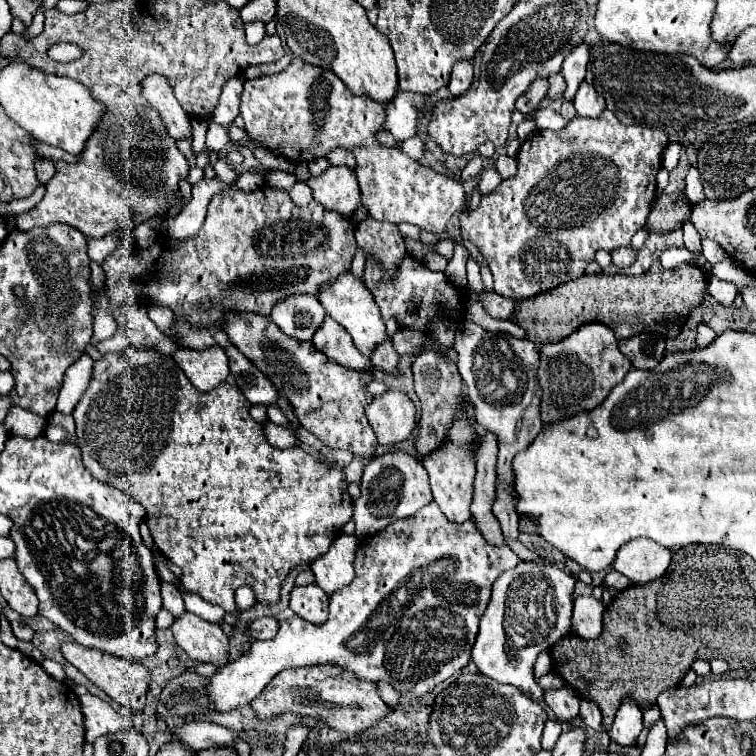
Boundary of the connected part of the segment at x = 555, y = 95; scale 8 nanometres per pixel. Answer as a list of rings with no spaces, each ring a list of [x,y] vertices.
[[[562,74],[550,76],[550,78],[548,78],[548,84],[550,84],[550,88],[548,88],[548,92],[546,92],[546,98],[548,98],[548,100],[560,100],[560,98],[564,96],[564,90],[566,90],[566,82],[564,82]]]

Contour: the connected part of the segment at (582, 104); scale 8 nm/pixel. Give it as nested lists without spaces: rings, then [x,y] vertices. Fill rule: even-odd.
[[[582,82],[574,100],[572,100],[576,114],[586,116],[586,118],[598,118],[604,110],[604,98],[594,90],[594,86]]]

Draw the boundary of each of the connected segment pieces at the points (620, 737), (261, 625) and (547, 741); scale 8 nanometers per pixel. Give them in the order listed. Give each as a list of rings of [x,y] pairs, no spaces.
[[[628,696],[622,700],[618,714],[614,718],[614,724],[608,730],[608,734],[618,744],[628,746],[628,744],[636,742],[640,732],[642,732],[642,710],[640,710],[638,702]]]
[[[260,618],[252,622],[252,638],[254,640],[272,640],[278,634],[276,618]]]
[[[546,720],[544,732],[542,732],[542,749],[548,750],[554,747],[556,740],[562,734],[562,726],[558,720]]]

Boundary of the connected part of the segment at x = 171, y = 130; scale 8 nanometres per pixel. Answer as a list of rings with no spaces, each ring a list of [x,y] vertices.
[[[150,74],[150,78],[142,86],[144,86],[144,94],[146,94],[150,106],[158,110],[170,138],[174,138],[176,142],[192,140],[194,136],[192,136],[190,118],[186,118],[186,112],[174,98],[170,84],[162,76]]]

